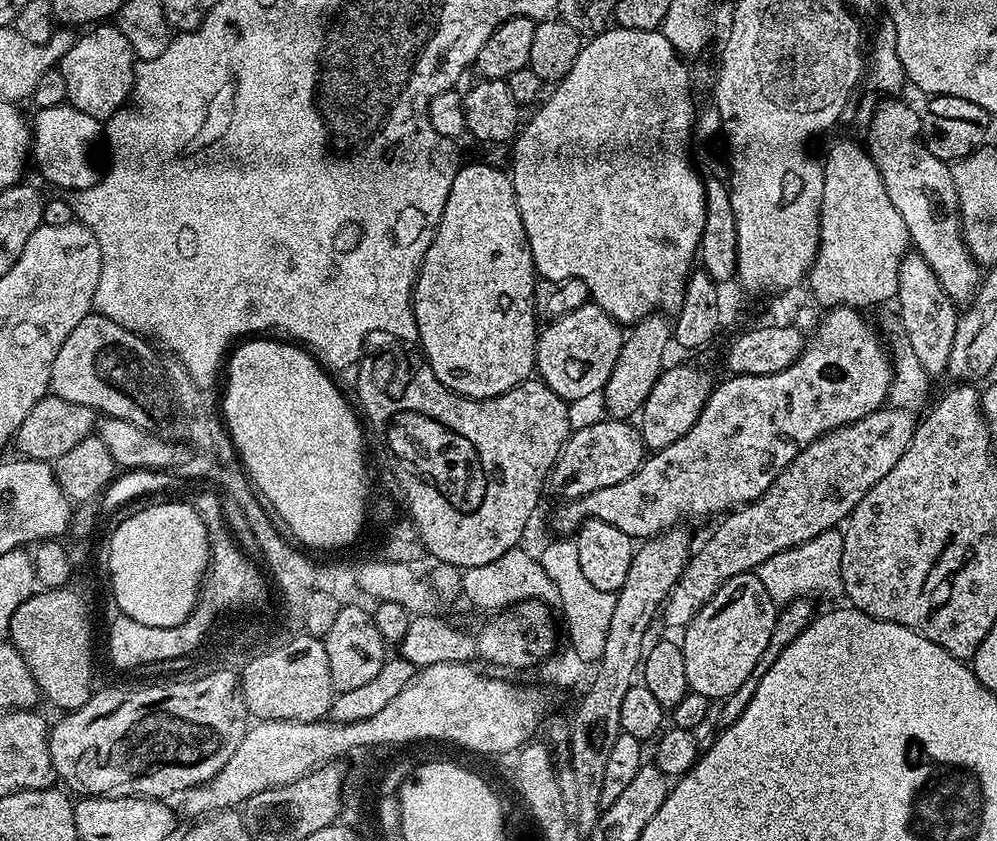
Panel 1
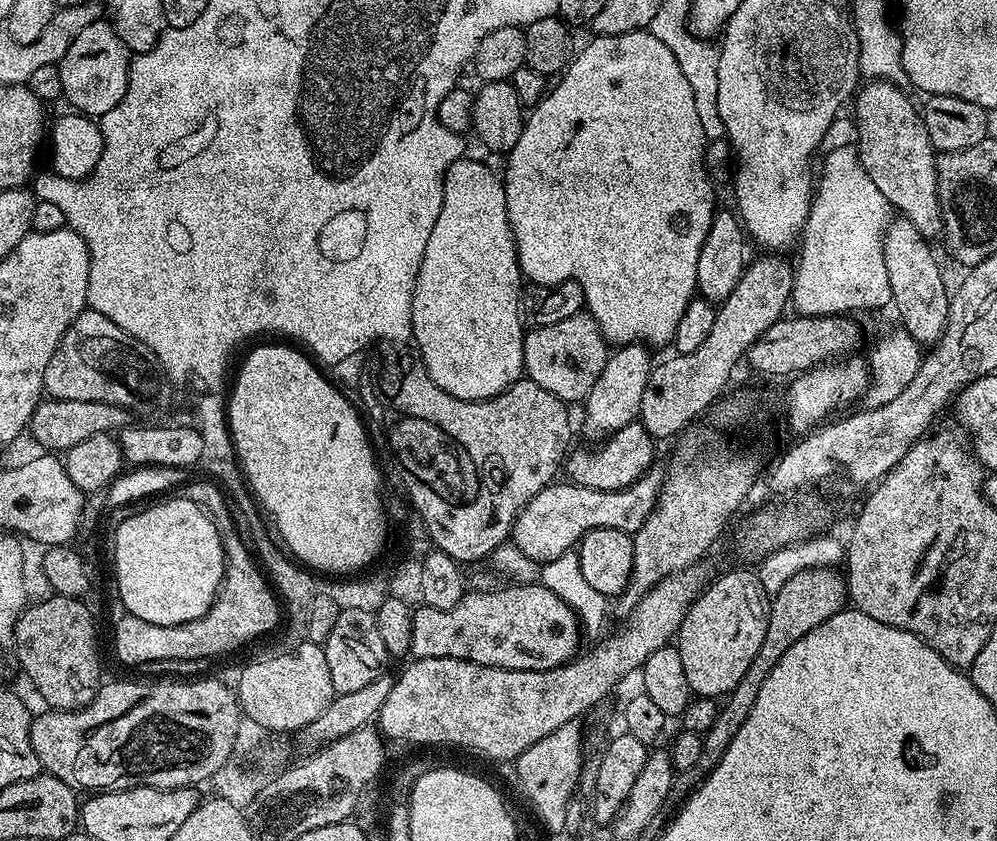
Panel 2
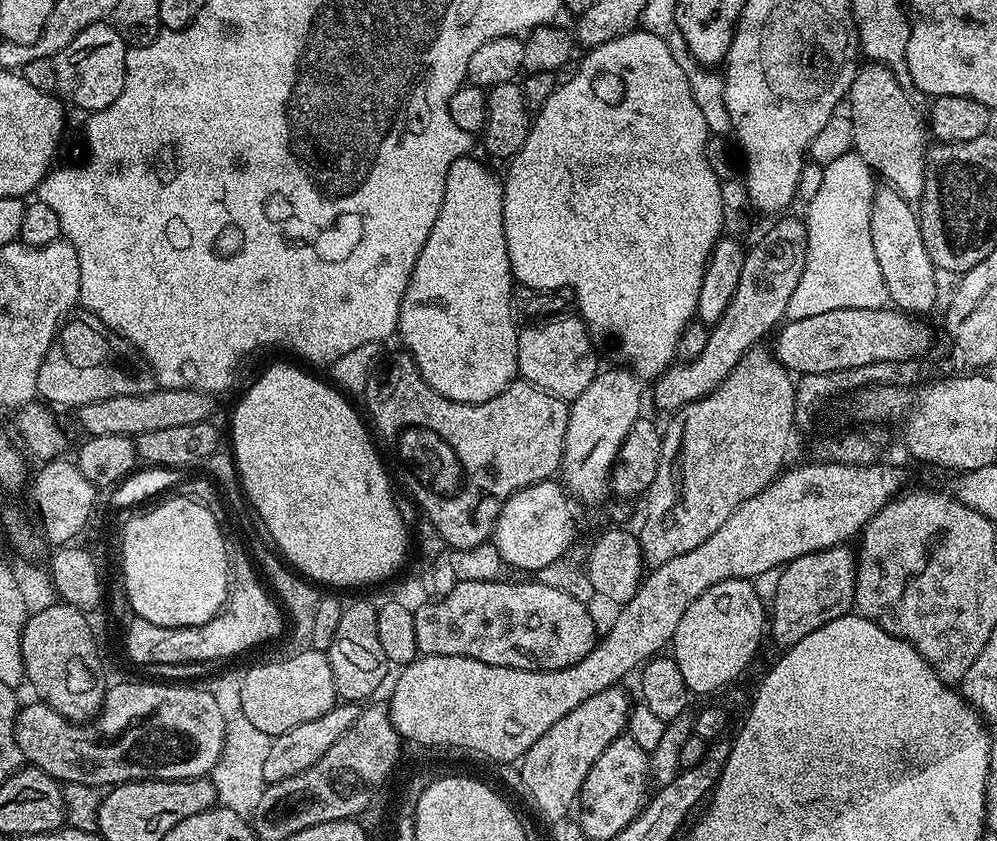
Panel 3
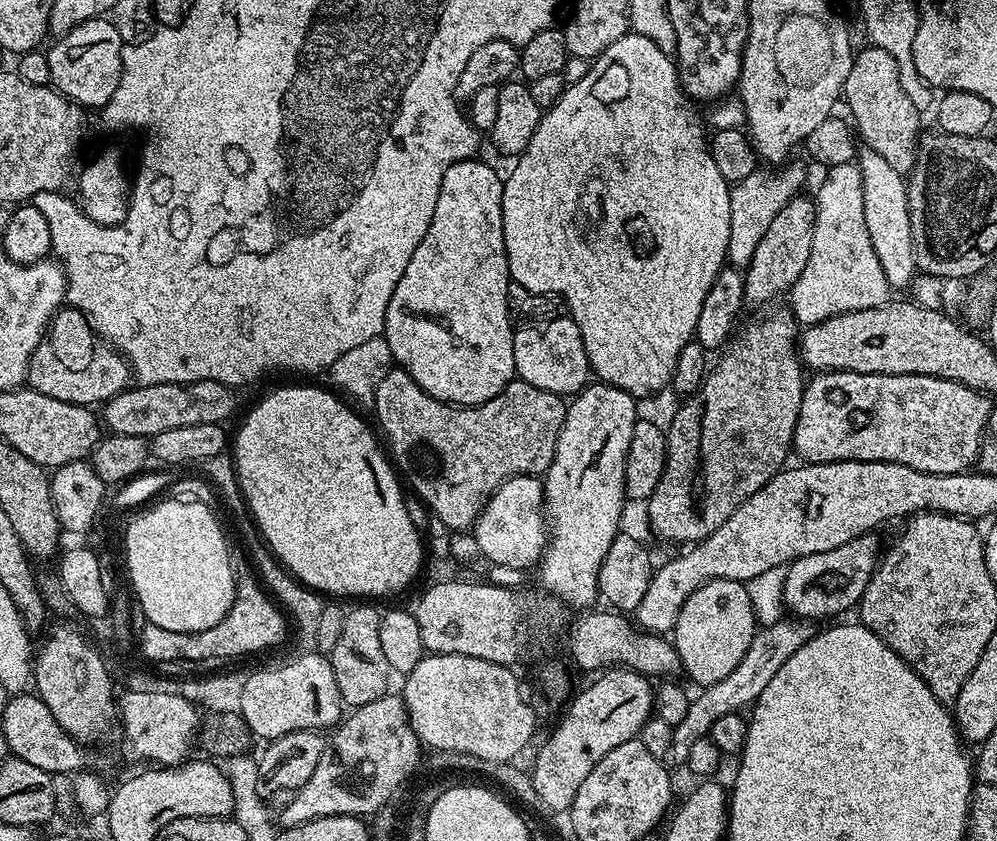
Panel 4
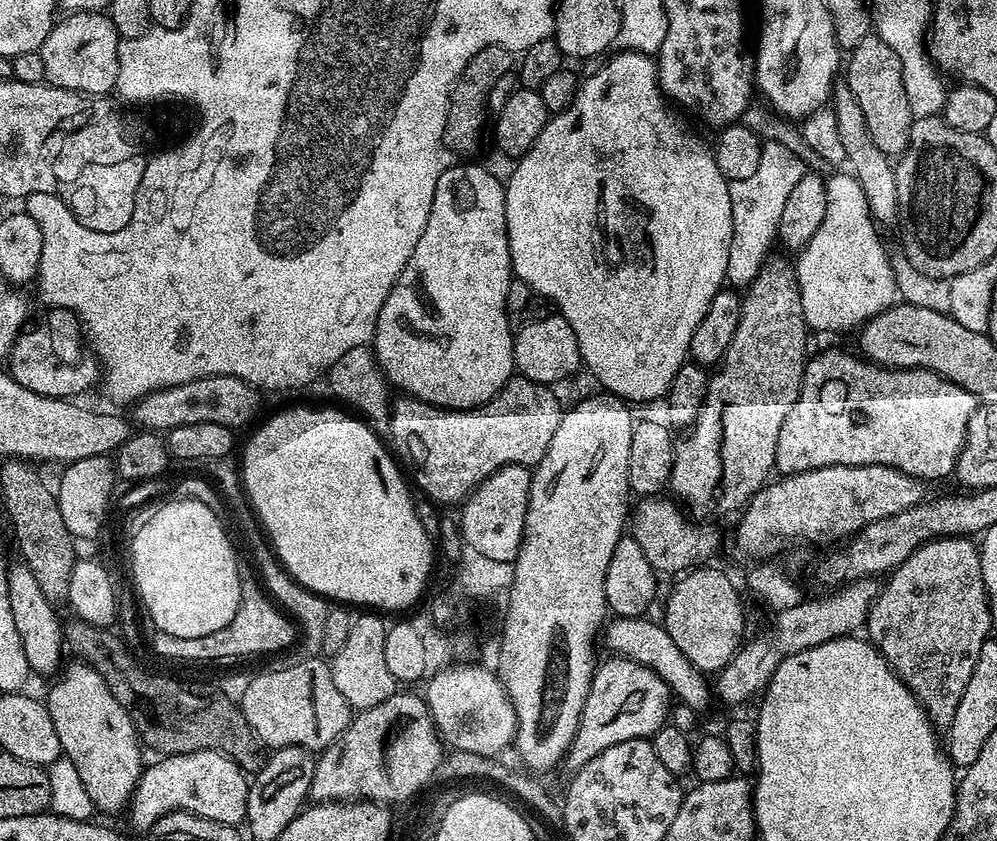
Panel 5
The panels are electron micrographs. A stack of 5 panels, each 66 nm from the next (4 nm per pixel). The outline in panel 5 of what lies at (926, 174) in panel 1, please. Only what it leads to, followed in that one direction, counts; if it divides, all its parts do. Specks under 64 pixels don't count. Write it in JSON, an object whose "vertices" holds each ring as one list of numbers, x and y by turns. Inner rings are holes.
{"vertices":[[870,34,853,49,847,59,844,80,850,86,863,117,870,130,870,138,874,138,874,146,882,150,890,158,898,158,906,150,913,115,909,98,906,97,905,83,902,82,902,66,898,54,882,42,880,37]]}

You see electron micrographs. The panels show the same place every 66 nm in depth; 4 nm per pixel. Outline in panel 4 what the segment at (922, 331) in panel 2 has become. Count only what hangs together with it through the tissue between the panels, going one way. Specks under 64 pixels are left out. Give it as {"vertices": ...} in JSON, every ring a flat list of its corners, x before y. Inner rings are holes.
{"vertices":[[861,147,854,163,862,174,862,215,866,217,870,246,874,246,874,254,878,254,878,266,882,266,882,274,886,274,889,289,907,289,918,276,916,251,910,234,908,181,869,148]]}

